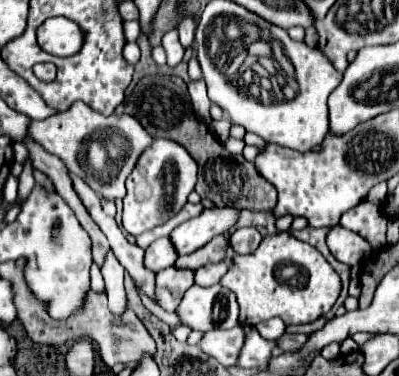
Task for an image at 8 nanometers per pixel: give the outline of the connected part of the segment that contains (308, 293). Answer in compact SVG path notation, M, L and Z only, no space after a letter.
M288 231L264 237L256 253L234 255L234 261L220 283L236 293L242 325L258 325L272 317L282 317L286 325L312 323L332 309L342 289L340 275L330 267L322 253L312 245L298 241Z

